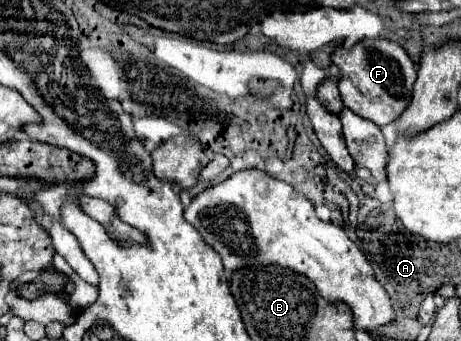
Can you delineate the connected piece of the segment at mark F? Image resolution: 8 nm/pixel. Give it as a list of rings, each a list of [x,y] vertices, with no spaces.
[[[378,37],[378,39],[362,39],[350,49],[346,49],[344,45],[338,45],[332,53],[332,63],[342,73],[342,77],[338,79],[338,89],[340,89],[342,103],[348,109],[352,109],[356,115],[374,121],[378,127],[388,125],[390,121],[394,121],[406,109],[408,101],[412,99],[412,83],[416,79],[416,69],[414,69],[414,63],[410,61],[408,53],[394,41]]]

